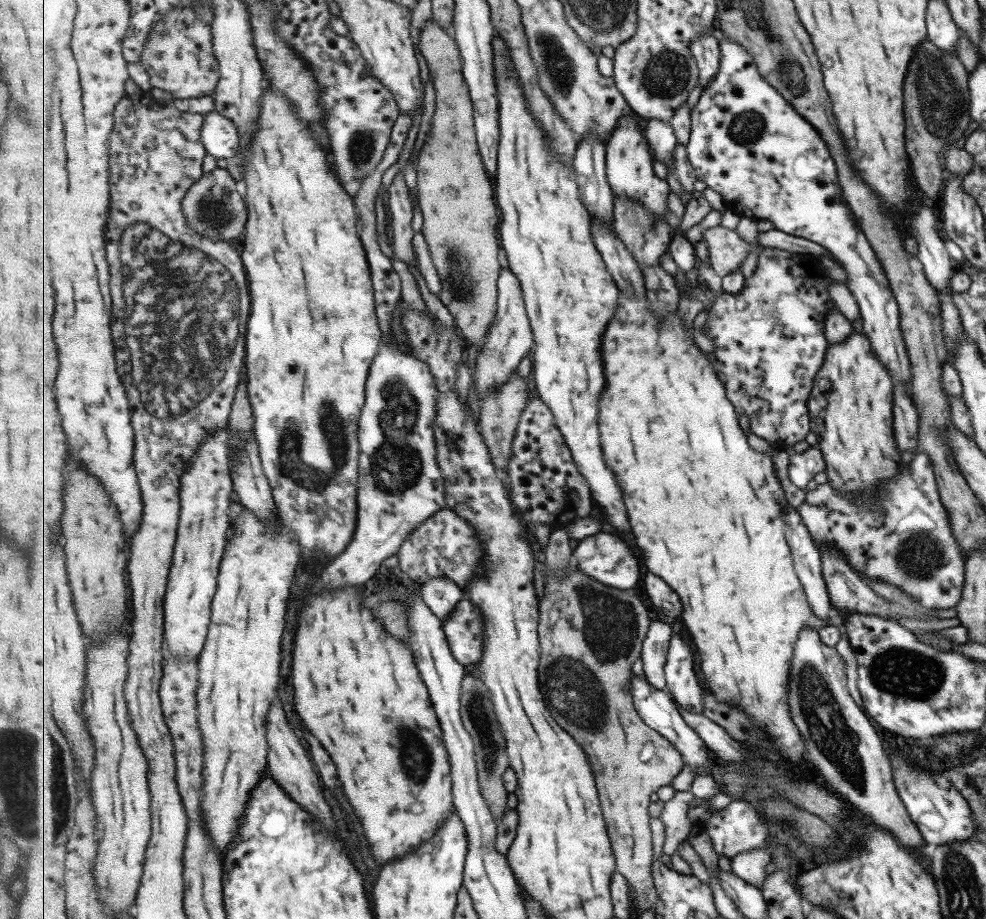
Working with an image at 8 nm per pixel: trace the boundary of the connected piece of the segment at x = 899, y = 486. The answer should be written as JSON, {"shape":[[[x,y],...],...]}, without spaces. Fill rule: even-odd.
{"shape":[[[925,452],[904,457],[899,473],[888,480],[882,480],[878,487],[879,497],[877,501],[871,497],[871,502],[869,493],[861,493],[853,500],[837,493],[837,489],[833,489],[827,483],[808,487],[804,491],[805,498],[798,510],[801,514],[801,524],[807,528],[815,548],[819,549],[821,544],[831,548],[837,546],[837,550],[854,573],[861,572],[869,580],[884,581],[889,586],[895,586],[921,608],[941,610],[955,607],[963,588],[964,560],[959,551],[959,543],[951,533],[947,511],[939,501],[931,460]]]}

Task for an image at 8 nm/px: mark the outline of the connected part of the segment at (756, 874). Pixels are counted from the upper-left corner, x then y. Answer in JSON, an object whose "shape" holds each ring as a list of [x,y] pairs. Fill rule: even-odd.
{"shape":[[[753,848],[749,852],[737,854],[730,860],[732,871],[753,886],[763,888],[767,880],[767,866],[774,860],[772,852],[767,852],[765,848]]]}

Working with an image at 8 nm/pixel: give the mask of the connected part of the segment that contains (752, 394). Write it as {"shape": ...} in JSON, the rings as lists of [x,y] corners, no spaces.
{"shape":[[[766,248],[759,255],[756,271],[746,280],[741,292],[723,292],[719,298],[714,298],[705,322],[698,329],[701,334],[706,333],[705,336],[715,345],[709,359],[719,373],[719,379],[725,383],[737,415],[745,414],[749,418],[750,432],[775,448],[793,446],[810,431],[805,402],[828,344],[823,335],[823,319],[827,309],[835,307],[829,298],[828,285],[833,280],[816,260],[813,255]]]}

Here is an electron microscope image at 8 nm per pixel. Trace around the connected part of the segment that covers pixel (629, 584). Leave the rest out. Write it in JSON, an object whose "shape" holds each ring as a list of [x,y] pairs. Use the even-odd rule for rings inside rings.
{"shape":[[[600,532],[595,536],[581,539],[572,556],[581,571],[585,571],[587,575],[605,585],[621,590],[631,591],[632,588],[637,588],[645,574],[642,560],[637,558],[633,548],[629,546],[629,542],[625,538],[621,538],[620,534]]]}

